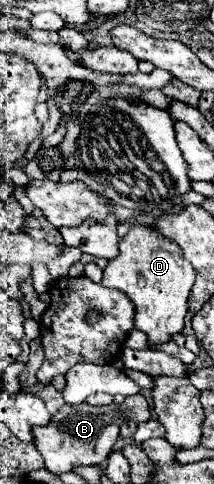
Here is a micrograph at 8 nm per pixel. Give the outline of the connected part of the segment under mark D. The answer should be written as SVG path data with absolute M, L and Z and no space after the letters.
M136 224L120 240L120 254L104 268L100 284L120 290L132 300L136 308L134 328L148 336L150 346L158 346L170 342L184 328L184 316L188 314L186 298L194 286L194 270L178 244L164 240L162 234L152 230L152 224Z

